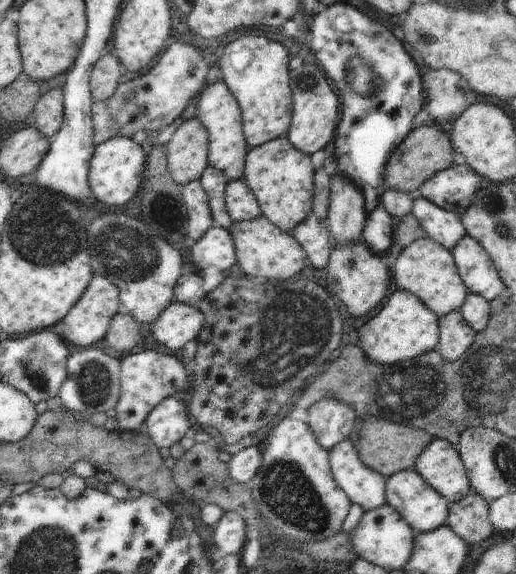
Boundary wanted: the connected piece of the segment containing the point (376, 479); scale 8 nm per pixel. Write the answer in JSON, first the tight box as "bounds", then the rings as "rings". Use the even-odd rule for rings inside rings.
{"bounds":[329,439,386,512],"rings":[[[350,439],[338,443],[329,452],[329,459],[333,477],[351,503],[361,505],[366,512],[386,502],[386,477],[361,461]]]}

